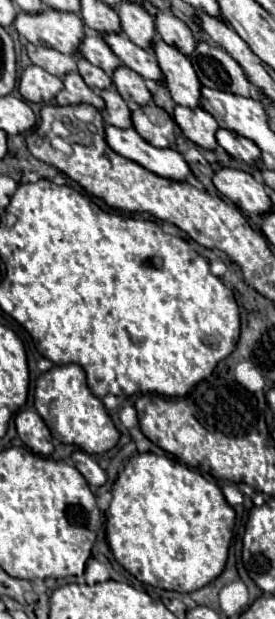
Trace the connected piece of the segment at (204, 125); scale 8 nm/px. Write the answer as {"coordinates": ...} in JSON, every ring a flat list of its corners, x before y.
{"coordinates":[[175,105,175,121,185,133,185,137,205,149,215,149,215,131,217,131,217,121,201,107,189,109,183,105]]}

